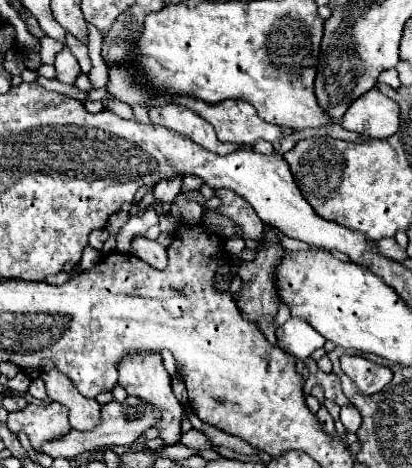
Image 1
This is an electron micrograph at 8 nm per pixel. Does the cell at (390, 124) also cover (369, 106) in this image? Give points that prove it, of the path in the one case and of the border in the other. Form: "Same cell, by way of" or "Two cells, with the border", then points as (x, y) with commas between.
Same cell, by way of (382, 114)

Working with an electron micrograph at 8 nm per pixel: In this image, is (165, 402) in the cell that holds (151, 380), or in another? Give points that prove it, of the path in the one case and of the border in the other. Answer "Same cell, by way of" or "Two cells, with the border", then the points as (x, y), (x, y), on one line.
Same cell, by way of (157, 391)

